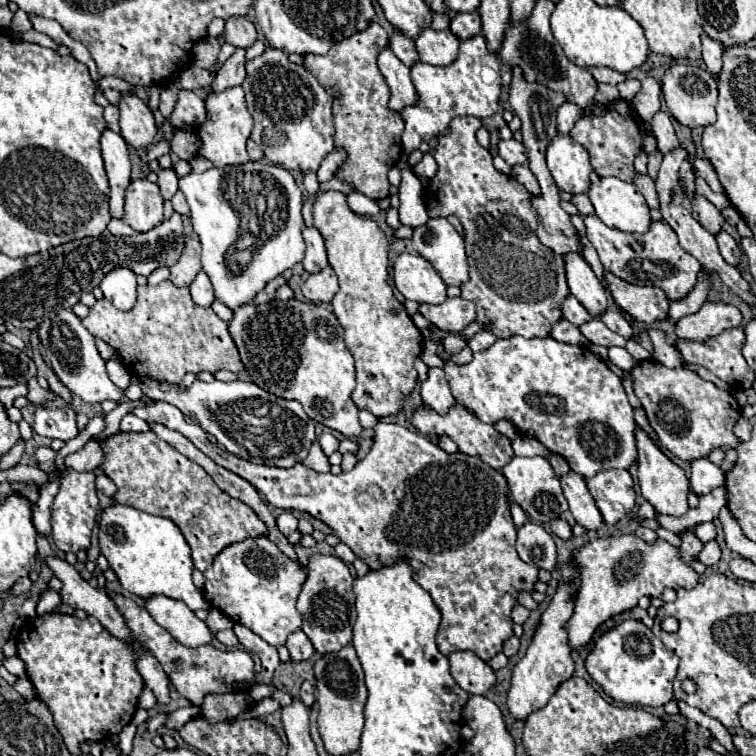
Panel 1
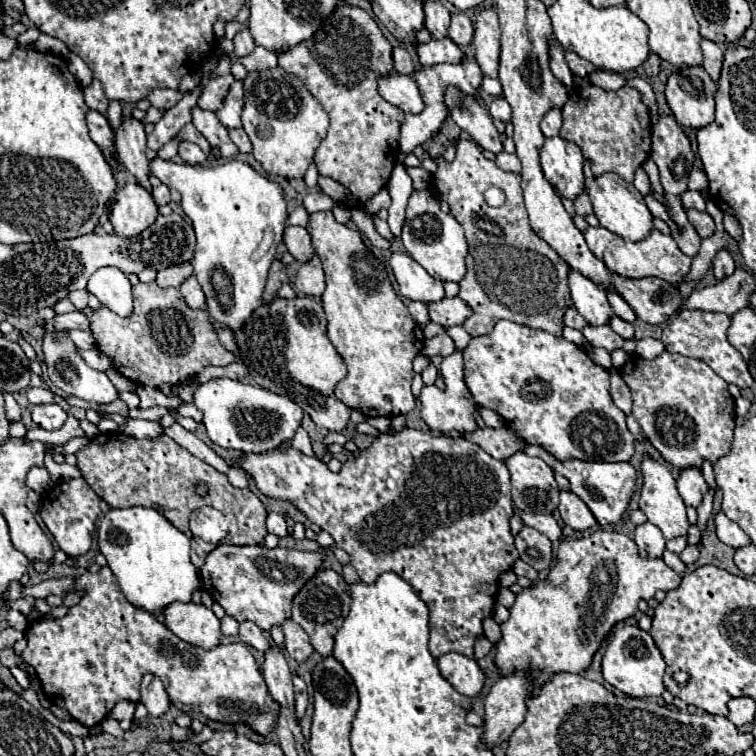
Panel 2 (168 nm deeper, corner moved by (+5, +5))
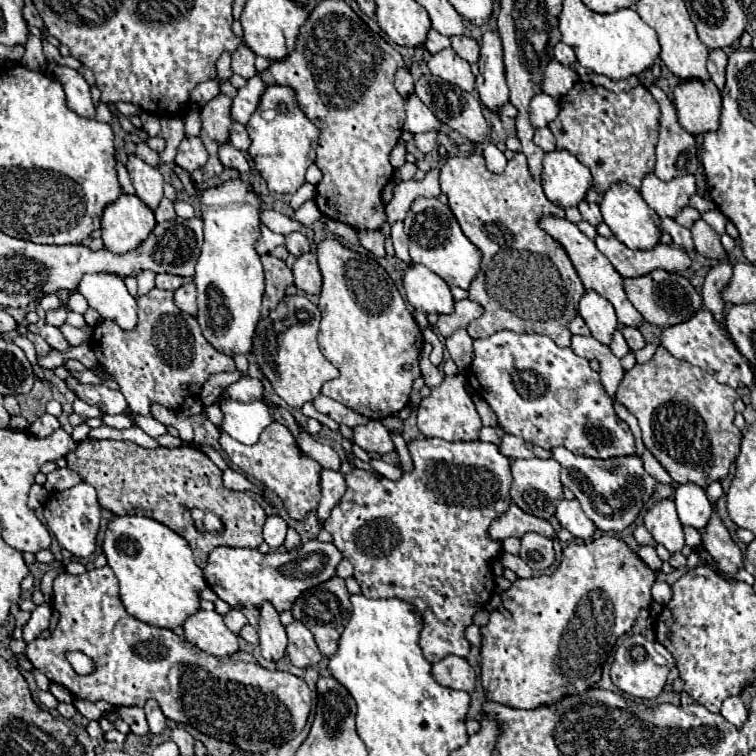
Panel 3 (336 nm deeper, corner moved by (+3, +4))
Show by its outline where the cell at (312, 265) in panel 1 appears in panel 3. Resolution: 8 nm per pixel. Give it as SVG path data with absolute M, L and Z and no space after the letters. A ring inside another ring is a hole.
M290 233L290 235L286 235L286 249L292 255L296 255L296 257L300 257L302 253L308 253L310 245L308 245L306 235L302 235L302 233Z

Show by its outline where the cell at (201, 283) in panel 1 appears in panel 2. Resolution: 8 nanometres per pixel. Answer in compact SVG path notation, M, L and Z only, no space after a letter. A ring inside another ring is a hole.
M190 276L180 286L180 292L182 292L182 296L184 296L184 300L186 300L186 304L190 308L202 308L202 306L206 306L206 296L202 294L202 288L200 288L200 284L198 284L198 280L194 276Z

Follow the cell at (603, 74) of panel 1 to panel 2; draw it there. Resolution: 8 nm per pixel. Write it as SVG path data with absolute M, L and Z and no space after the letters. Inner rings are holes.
M566 52L566 62L568 62L570 70L572 70L574 74L582 76L582 78L586 78L586 76L590 76L590 74L596 72L596 66L594 66L592 62L580 58L580 56L574 54L574 52Z

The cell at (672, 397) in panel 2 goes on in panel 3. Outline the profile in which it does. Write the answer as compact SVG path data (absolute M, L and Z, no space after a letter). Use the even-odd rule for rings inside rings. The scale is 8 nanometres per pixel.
M660 345L648 363L634 365L624 373L616 399L638 419L646 449L676 483L694 483L706 489L712 481L728 477L742 439L734 425L736 391L732 387L716 383L704 369L672 357Z

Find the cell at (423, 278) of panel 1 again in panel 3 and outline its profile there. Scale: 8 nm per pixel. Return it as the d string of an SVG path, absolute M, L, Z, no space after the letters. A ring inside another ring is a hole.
M412 263L404 273L404 289L410 305L424 313L452 313L454 297L442 277L424 265Z

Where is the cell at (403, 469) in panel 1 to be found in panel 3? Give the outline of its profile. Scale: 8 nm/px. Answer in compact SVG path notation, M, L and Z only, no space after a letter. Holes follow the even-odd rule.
M420 439L420 441L408 443L408 451L410 451L410 457L414 461L414 471L404 473L400 481L390 481L386 477L376 479L374 475L370 475L362 469L354 469L352 473L348 473L346 475L346 493L344 493L342 501L332 509L330 517L324 521L324 529L334 537L332 543L338 547L338 551L344 555L344 559L348 559L354 565L354 579L358 581L364 597L370 597L370 599L398 597L398 599L408 601L410 605L416 607L416 611L422 617L420 649L430 663L436 663L436 661L444 659L446 655L466 657L468 651L470 651L470 643L464 637L464 629L468 625L472 625L472 615L478 609L482 609L482 605L490 599L490 595L494 591L494 581L492 581L492 575L490 575L490 561L498 555L502 543L488 539L488 525L492 523L492 519L496 519L496 515L502 515L510 505L510 483L512 483L510 459L500 453L498 445L484 443L484 441L450 443L450 441L444 441L444 439Z

